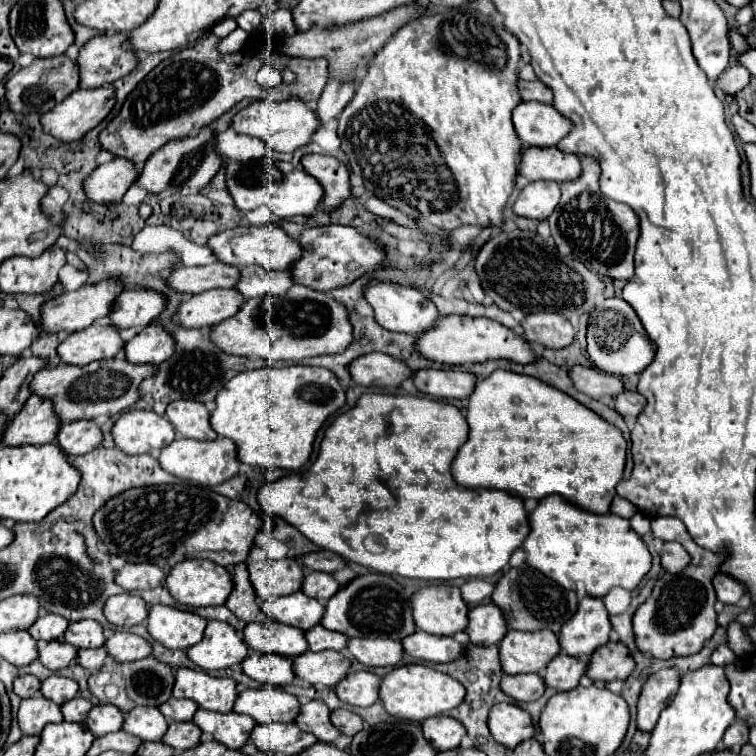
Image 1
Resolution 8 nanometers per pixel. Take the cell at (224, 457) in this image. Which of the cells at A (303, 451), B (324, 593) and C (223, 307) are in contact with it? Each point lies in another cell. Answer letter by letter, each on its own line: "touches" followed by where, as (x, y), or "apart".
A: touches (234, 446)
B: apart
C: apart

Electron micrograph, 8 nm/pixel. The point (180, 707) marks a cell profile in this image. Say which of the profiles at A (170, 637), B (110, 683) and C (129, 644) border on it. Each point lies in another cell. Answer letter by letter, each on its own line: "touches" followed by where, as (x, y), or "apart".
A: apart
B: touches (164, 701)
C: apart

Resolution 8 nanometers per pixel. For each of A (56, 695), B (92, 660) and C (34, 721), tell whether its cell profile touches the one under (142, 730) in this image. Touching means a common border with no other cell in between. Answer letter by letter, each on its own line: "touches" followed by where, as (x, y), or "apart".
A: apart
B: apart
C: apart

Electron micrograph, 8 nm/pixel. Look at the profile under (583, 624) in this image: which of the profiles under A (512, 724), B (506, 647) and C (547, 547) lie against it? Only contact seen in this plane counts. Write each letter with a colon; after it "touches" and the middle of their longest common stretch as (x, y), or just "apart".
A: apart
B: touches (558, 642)
C: touches (594, 597)

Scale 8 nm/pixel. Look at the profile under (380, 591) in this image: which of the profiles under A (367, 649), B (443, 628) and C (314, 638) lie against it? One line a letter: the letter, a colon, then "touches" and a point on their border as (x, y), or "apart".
A: touches (375, 637)
B: touches (411, 610)
C: touches (334, 631)

